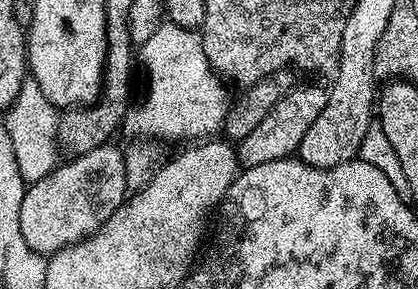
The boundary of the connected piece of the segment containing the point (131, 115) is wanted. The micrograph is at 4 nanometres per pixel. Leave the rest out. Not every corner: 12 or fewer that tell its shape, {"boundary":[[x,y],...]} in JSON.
{"boundary":[[161,22],[138,59],[148,92],[123,130],[200,141],[222,80],[195,30]]}

